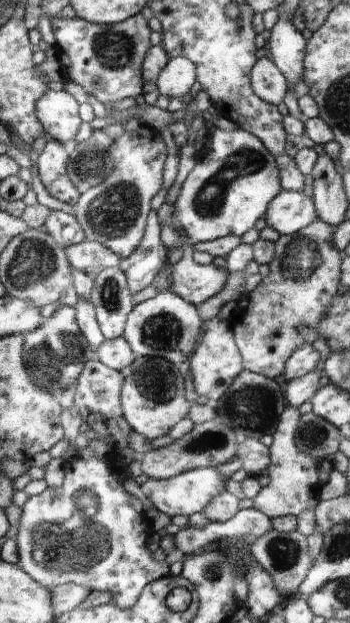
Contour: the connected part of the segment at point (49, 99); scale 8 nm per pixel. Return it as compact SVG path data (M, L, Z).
M51 89L37 104L37 116L45 125L47 135L71 146L83 121L75 97L69 92Z

